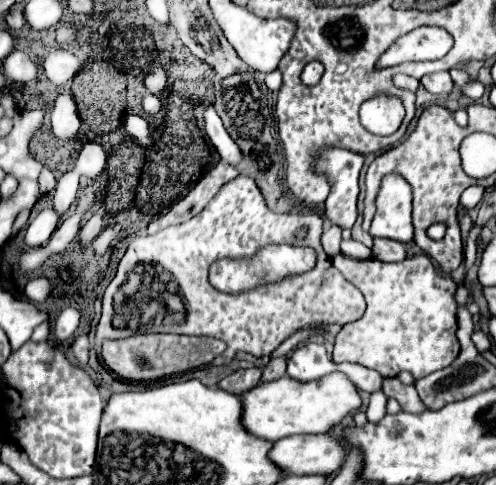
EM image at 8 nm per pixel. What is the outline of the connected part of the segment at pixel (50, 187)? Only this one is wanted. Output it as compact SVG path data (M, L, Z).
M44 168L42 170L39 177L39 184L40 184L40 192L36 198L36 201L42 198L45 194L53 191L57 184L54 175L50 170L48 170L48 168Z

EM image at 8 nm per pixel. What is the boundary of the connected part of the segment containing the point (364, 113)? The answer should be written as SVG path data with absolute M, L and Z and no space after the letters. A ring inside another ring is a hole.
M376 96L360 106L360 122L372 134L394 134L404 120L404 106L396 96Z

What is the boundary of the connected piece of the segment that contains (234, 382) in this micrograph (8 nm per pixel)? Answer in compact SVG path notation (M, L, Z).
M246 368L246 370L236 370L234 374L226 376L222 382L220 382L220 388L230 392L230 394L242 394L254 386L260 384L260 376L262 376L262 370L260 368Z

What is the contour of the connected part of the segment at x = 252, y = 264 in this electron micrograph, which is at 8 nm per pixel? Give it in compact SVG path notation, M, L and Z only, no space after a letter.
M268 246L250 260L218 260L210 268L210 282L222 292L244 292L258 284L268 284L290 274L308 272L314 266L312 248L302 246Z

